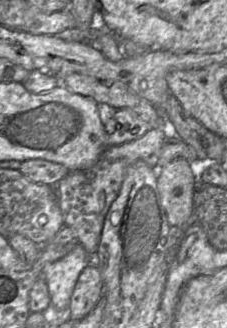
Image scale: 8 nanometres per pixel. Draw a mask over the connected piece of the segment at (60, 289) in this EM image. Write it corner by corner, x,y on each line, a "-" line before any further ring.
74,243
70,251
61,259
48,265
43,278
50,295
50,304
64,310
70,306
77,280
82,270
94,262
94,258
79,243

